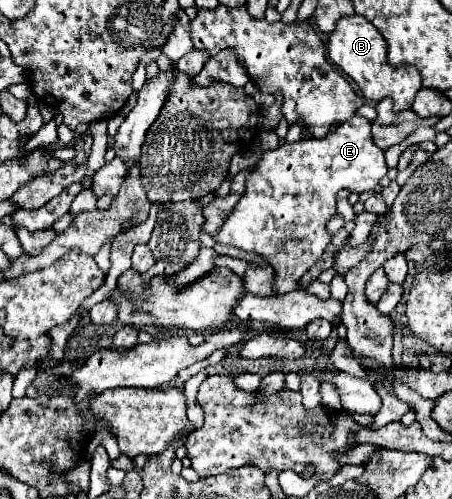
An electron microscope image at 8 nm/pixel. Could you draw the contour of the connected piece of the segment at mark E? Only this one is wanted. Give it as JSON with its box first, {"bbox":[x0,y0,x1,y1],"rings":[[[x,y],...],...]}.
{"bbox":[215,116,387,294],"rings":[[[353,116],[351,120],[339,124],[337,130],[329,132],[325,138],[305,138],[293,144],[283,144],[259,158],[255,170],[247,178],[245,194],[225,220],[223,230],[215,234],[215,240],[219,244],[233,244],[241,250],[261,254],[277,272],[273,292],[287,294],[297,288],[301,276],[321,258],[325,246],[331,242],[331,234],[325,226],[337,214],[337,192],[341,188],[359,190],[359,194],[373,190],[383,180],[387,170],[383,150],[371,140],[371,124],[361,116]]]}

